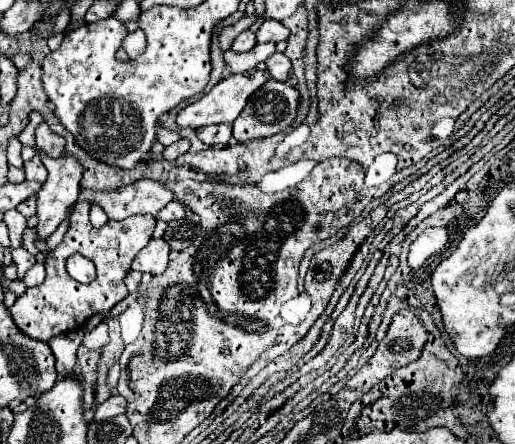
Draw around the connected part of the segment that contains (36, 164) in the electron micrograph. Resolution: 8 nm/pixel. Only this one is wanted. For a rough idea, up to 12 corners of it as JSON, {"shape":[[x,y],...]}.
{"shape":[[40,156],[24,164],[26,180],[46,180]]}

